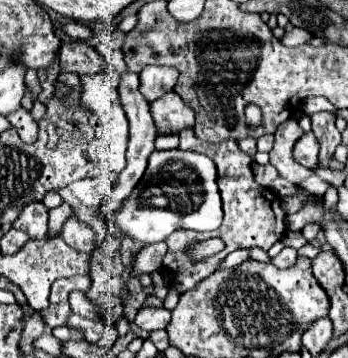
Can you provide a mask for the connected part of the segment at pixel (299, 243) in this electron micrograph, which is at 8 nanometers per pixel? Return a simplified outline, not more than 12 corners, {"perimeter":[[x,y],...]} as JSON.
{"perimeter":[[287,230],[282,238],[285,246],[299,250],[307,244],[301,231]]}

